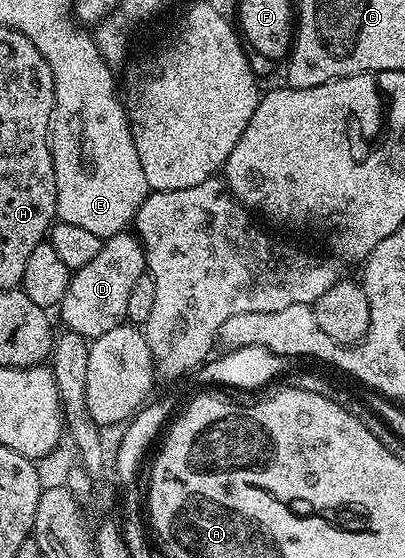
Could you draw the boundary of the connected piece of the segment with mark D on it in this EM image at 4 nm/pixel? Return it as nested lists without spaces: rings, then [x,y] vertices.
[[[124,230],[116,236],[106,237],[101,254],[97,254],[89,266],[74,269],[69,290],[65,290],[65,298],[57,305],[57,313],[70,331],[83,337],[94,338],[106,334],[124,323],[133,282],[145,275],[146,266],[147,254],[138,236]]]

